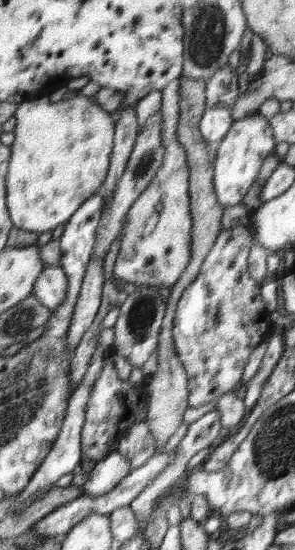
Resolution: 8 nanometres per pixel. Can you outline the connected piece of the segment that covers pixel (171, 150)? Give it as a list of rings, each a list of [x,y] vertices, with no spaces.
[[[169,82],[164,87],[165,90],[165,111],[161,113],[161,137],[165,146],[165,155],[161,167],[157,170],[155,177],[147,186],[147,189],[133,202],[126,215],[126,222],[122,230],[119,252],[113,265],[113,277],[117,281],[133,283],[140,287],[152,287],[156,285],[166,285],[169,289],[176,282],[176,279],[184,274],[184,269],[191,261],[191,230],[192,215],[190,212],[190,195],[188,192],[189,171],[187,151],[180,142],[177,133],[177,123],[179,123],[179,82]]]

